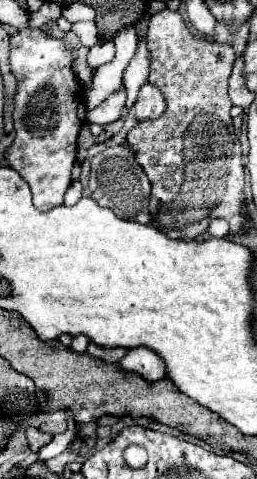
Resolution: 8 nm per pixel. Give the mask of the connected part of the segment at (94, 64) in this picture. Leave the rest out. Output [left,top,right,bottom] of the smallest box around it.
[88,40,114,68]

